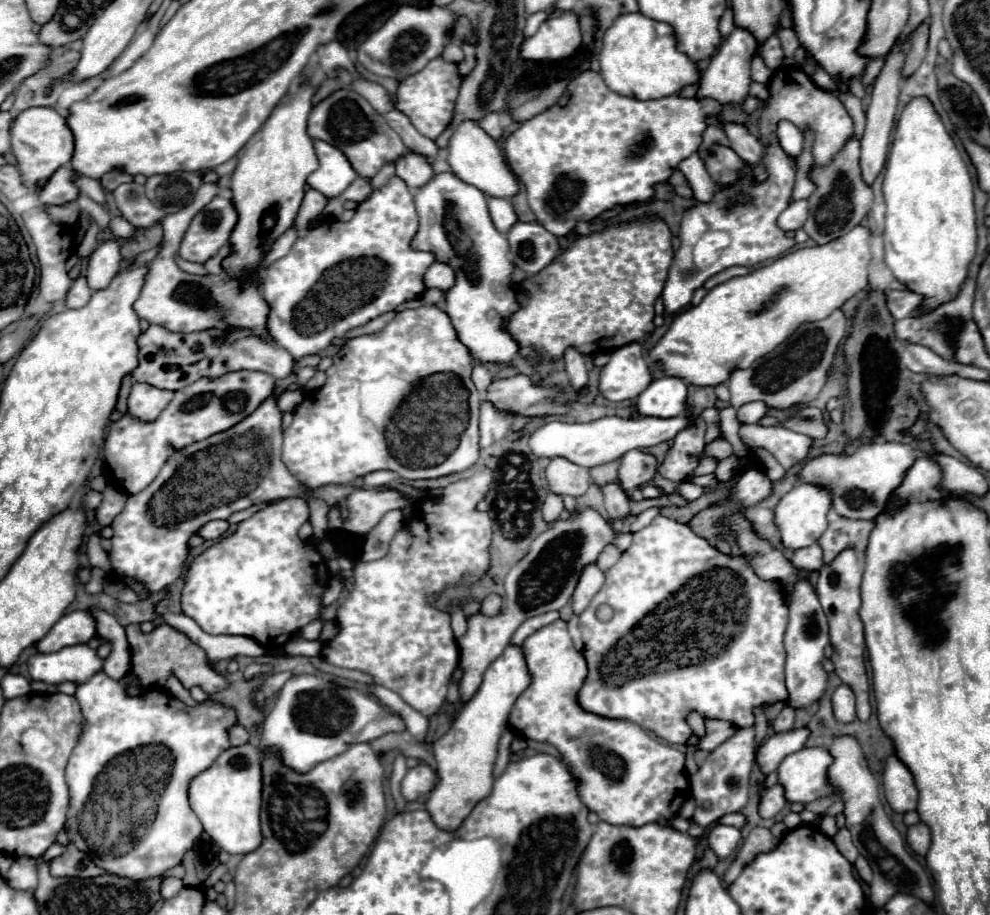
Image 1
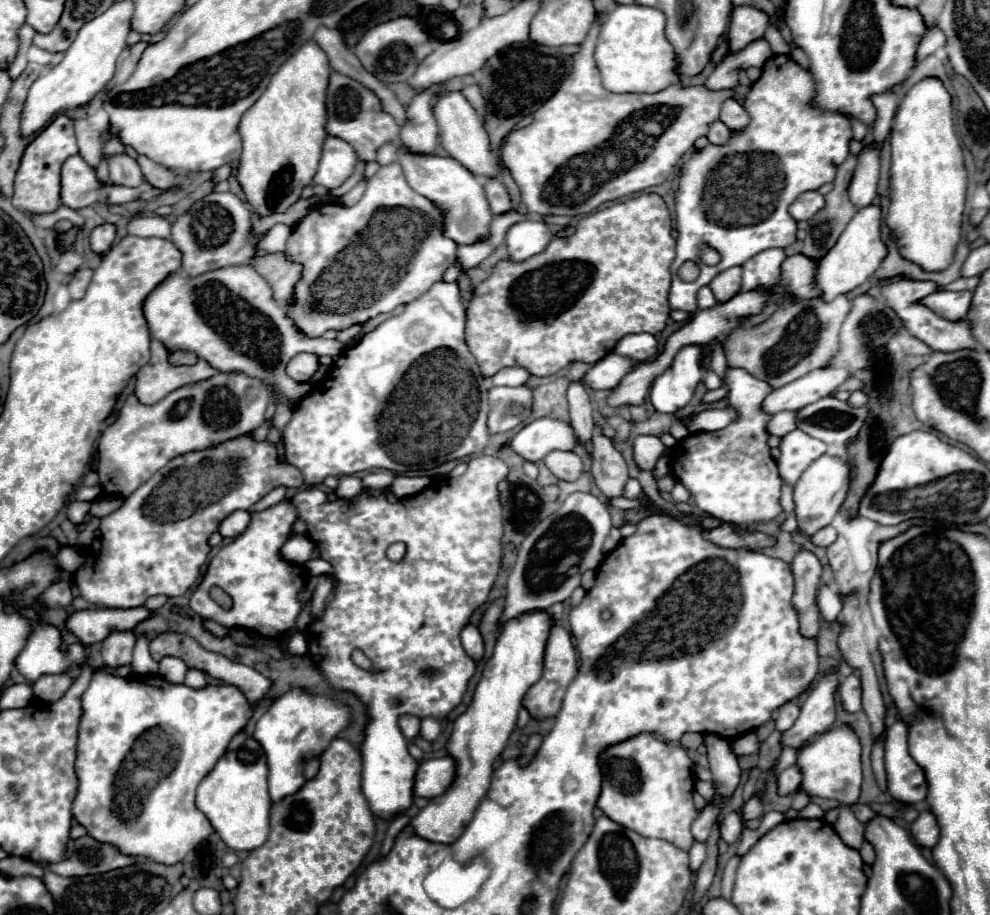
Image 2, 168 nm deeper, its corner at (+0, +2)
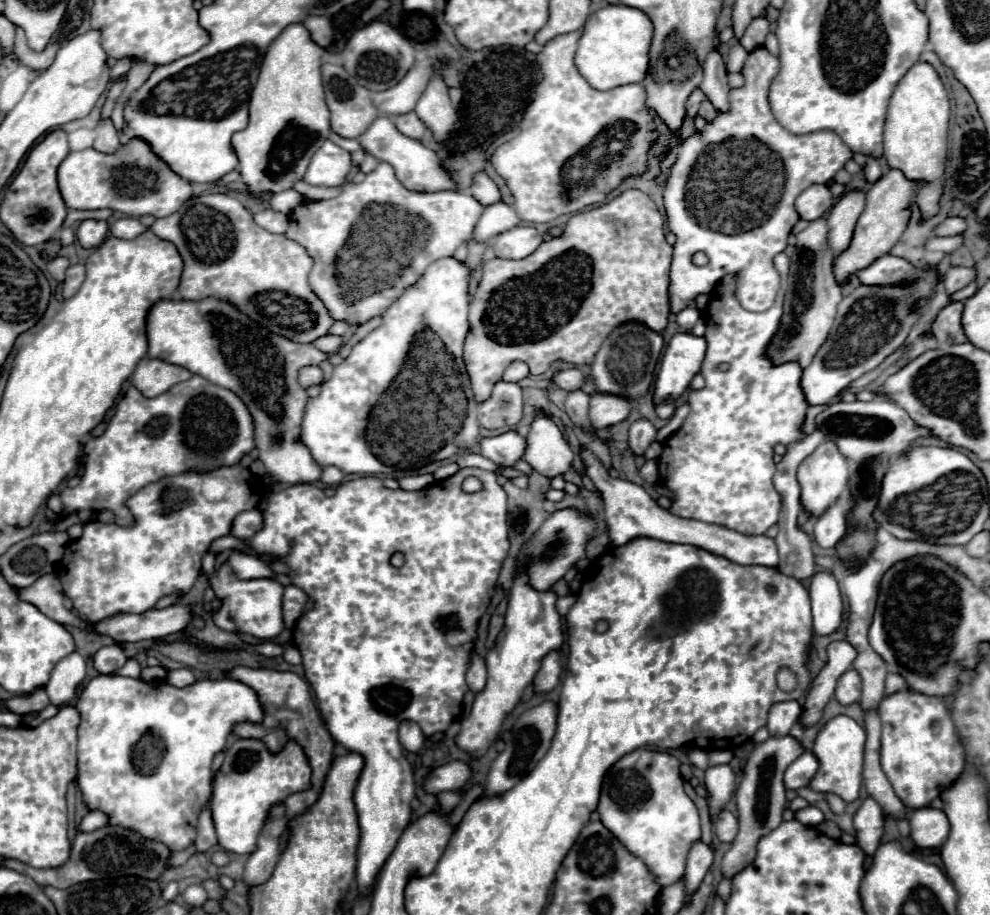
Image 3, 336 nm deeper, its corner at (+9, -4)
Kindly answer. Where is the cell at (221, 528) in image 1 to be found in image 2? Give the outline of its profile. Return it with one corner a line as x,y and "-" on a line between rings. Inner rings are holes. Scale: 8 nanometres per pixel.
235,511
235,513
227,515
219,525
221,537
237,537
249,525
249,517
251,515
247,511

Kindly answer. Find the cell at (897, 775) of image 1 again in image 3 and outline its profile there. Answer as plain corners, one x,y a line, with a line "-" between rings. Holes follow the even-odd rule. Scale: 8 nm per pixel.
906,689
884,695
878,715
882,721
882,771
902,803
910,809
928,807
966,769
966,753
954,731
946,703
940,697

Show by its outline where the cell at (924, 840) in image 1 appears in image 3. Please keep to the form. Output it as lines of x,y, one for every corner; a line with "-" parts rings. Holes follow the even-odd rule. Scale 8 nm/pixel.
932,807
912,811
910,827
912,827
910,833
912,841
922,849
938,849
950,833
950,823
946,813
942,809
932,809

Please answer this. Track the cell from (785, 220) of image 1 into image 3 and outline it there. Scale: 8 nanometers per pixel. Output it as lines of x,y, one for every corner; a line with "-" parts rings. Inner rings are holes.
812,185
796,199
796,209
800,217
806,221
814,221
826,215
832,209
832,205
834,205
834,197
828,185

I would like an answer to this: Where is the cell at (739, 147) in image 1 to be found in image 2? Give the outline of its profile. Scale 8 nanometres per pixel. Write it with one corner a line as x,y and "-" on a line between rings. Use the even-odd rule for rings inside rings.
735,99
725,101
721,107
719,119
729,127
729,131
743,131
749,125
749,115
743,109
743,105

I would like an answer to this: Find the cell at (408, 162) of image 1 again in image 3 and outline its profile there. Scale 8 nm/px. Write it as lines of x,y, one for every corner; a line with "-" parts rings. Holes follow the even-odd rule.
414,113
400,115
398,119
392,119
392,121
398,127
398,131
402,131
404,135
410,135
412,139
422,139
422,135
426,131
426,125

